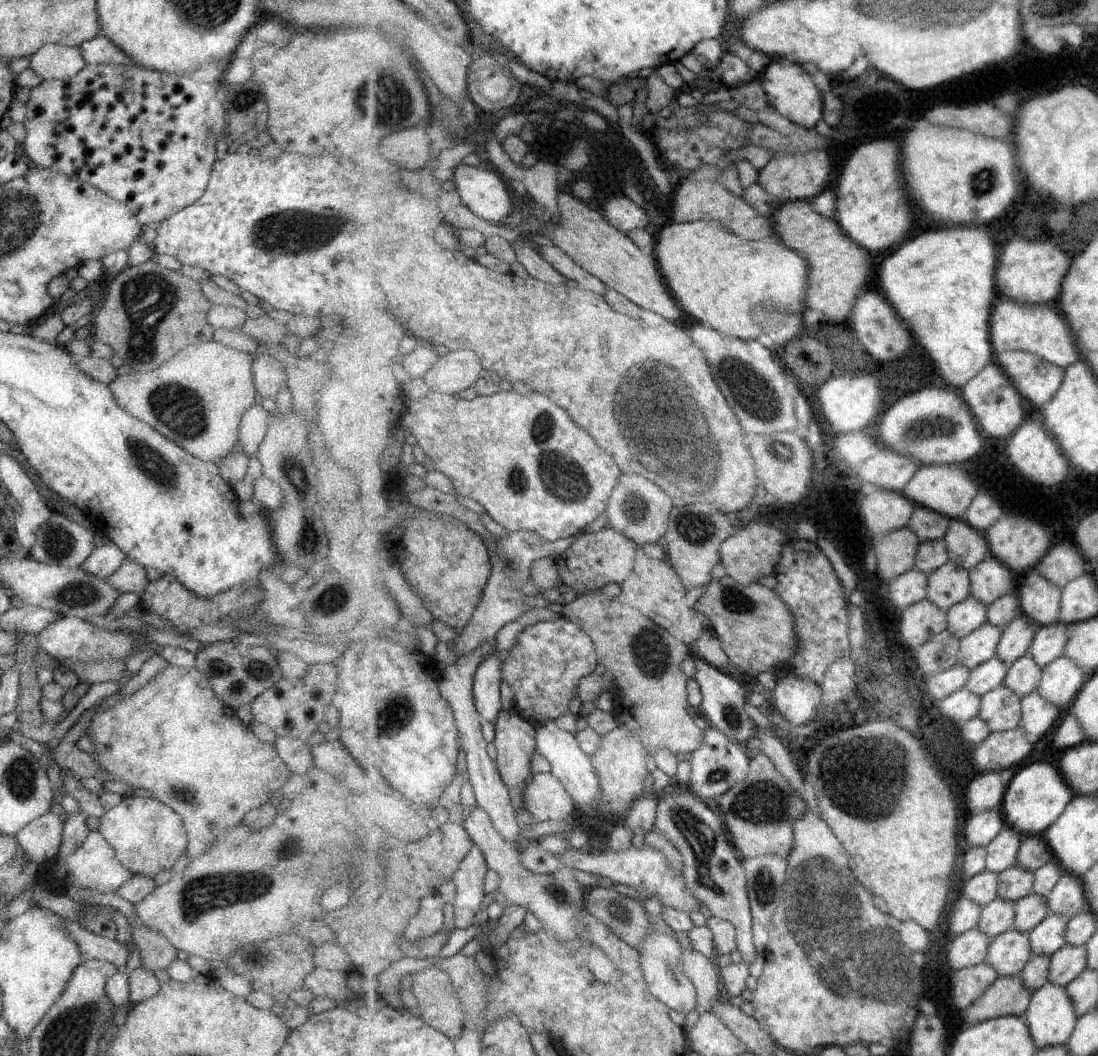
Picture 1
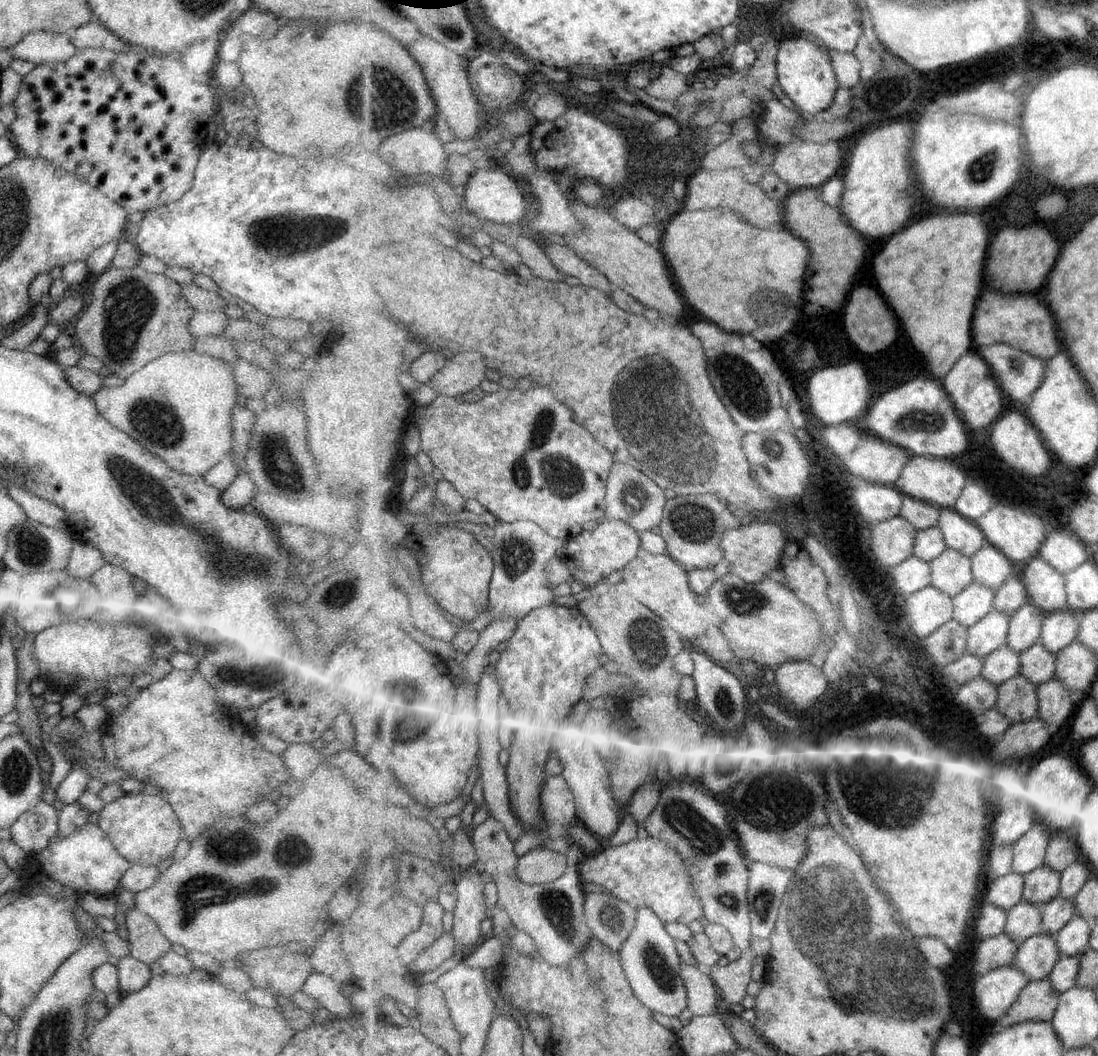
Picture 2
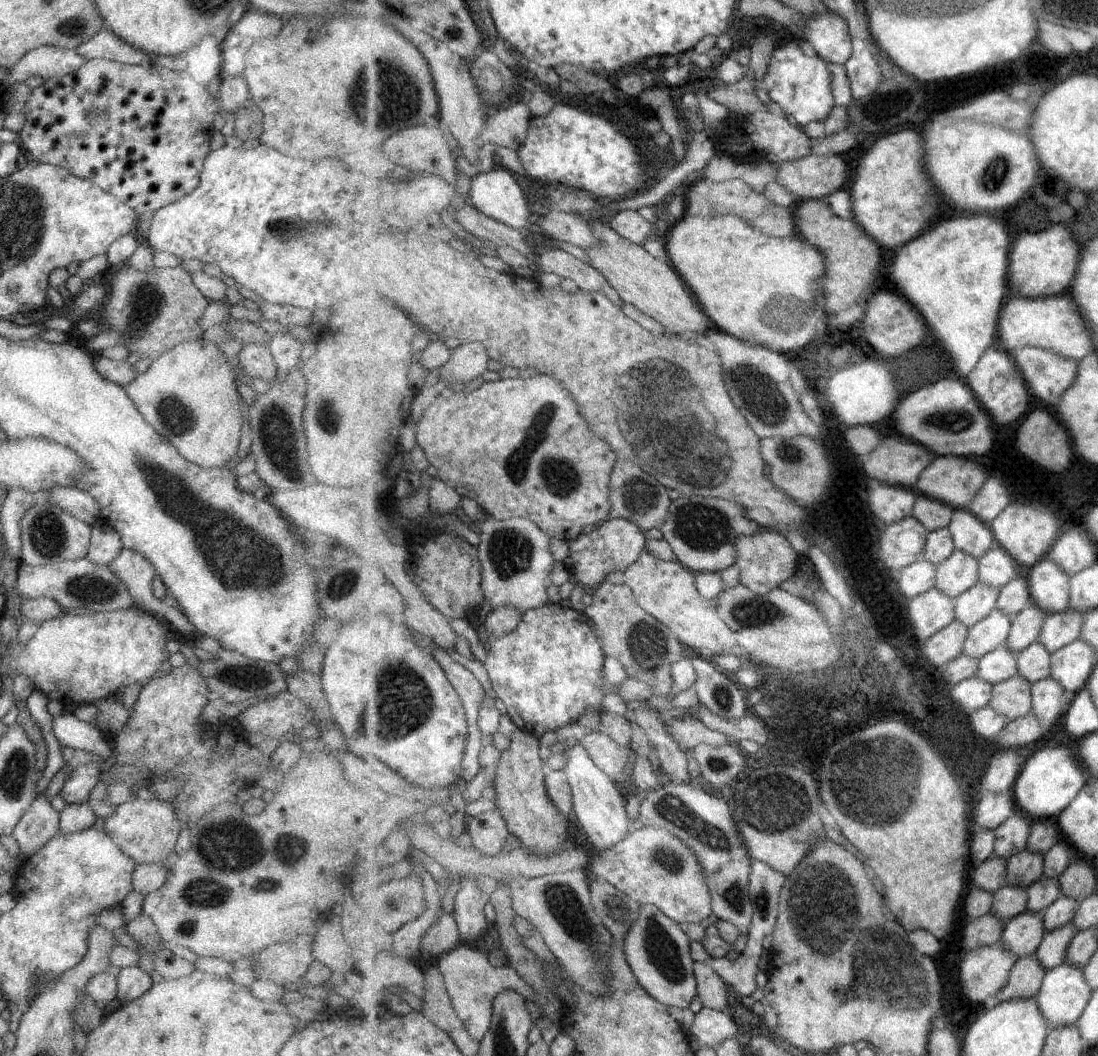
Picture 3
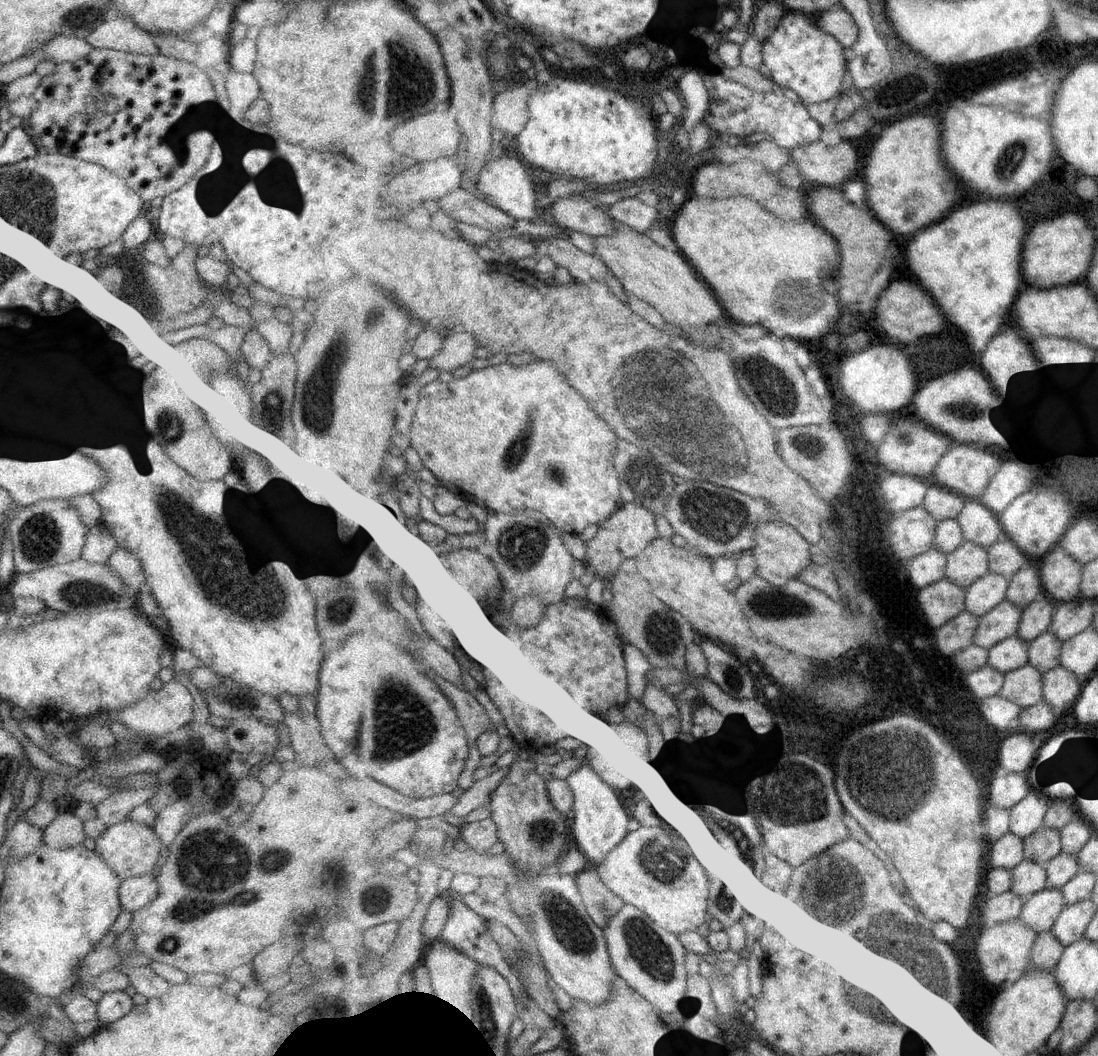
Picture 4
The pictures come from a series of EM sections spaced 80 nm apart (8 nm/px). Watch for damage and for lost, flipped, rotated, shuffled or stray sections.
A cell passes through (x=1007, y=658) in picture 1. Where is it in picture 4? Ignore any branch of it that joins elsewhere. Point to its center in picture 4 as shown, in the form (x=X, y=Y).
(x=1037, y=619)

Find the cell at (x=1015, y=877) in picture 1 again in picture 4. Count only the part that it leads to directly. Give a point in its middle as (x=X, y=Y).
(x=1043, y=846)

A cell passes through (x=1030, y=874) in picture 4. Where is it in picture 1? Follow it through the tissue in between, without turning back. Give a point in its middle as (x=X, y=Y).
(x=999, y=917)

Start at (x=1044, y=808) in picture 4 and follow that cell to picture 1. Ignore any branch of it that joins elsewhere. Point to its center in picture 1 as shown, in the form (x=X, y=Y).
(x=1003, y=853)

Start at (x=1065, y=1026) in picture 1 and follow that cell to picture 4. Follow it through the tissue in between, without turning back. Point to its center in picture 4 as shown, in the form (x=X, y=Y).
(x=1083, y=970)

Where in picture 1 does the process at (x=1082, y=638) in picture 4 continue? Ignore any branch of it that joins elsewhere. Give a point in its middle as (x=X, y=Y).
(x=1061, y=683)

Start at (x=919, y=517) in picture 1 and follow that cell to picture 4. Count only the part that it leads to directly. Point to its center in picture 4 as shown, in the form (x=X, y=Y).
(x=944, y=505)

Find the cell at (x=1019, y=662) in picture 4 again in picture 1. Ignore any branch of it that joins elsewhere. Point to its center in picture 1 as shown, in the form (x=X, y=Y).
(x=988, y=677)

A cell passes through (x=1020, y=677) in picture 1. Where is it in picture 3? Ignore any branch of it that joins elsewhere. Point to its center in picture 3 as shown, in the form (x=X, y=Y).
(x=1035, y=665)

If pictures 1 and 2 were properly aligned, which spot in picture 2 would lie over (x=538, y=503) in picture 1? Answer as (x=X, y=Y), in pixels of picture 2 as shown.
(x=541, y=502)

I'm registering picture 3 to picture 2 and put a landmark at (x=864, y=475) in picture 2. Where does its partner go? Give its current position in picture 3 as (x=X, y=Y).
(x=878, y=480)

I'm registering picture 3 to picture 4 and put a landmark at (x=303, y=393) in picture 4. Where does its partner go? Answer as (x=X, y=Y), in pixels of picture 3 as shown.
(x=310, y=398)

